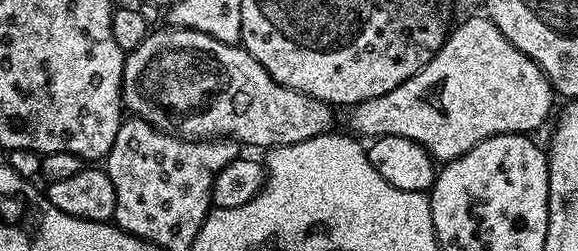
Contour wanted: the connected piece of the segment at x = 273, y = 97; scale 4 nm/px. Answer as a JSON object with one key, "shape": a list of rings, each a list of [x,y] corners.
{"shape":[[[168,25],[165,28],[165,31],[153,30],[138,49],[124,56],[120,98],[129,116],[179,139],[227,137],[241,145],[249,143],[252,147],[263,149],[310,141],[333,130],[333,104],[323,103],[274,81],[274,77],[270,77],[270,73],[266,73],[266,69],[262,69],[260,62],[243,46],[223,43],[206,33],[185,27]]]}

